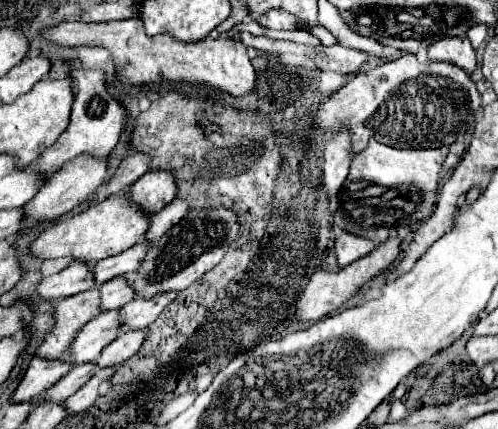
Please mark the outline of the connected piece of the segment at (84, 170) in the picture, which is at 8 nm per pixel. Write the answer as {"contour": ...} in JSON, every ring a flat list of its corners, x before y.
{"contour":[[83,155,83,159,71,159,71,163,65,163,55,175,51,175,47,183,39,189,39,193,23,207,27,211,27,217,25,217,27,227,33,227,43,219,53,221,69,213,73,207,77,207,89,195,93,195,95,189,101,183,105,183,105,177,107,177,107,159,87,159,87,155]]}

